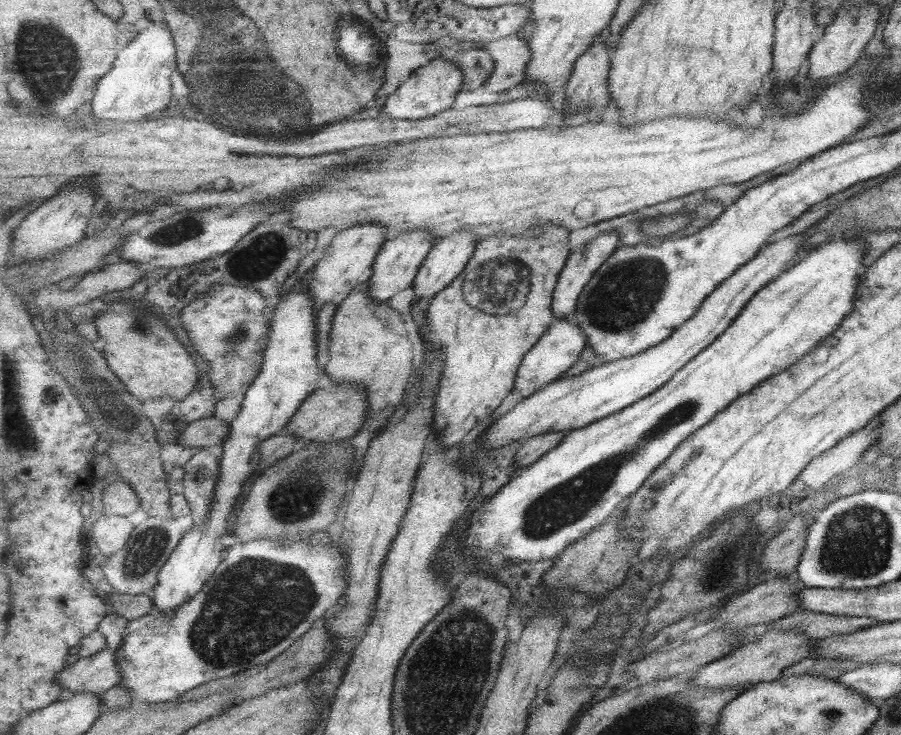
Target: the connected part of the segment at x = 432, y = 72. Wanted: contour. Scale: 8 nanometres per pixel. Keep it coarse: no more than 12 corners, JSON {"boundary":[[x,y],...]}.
{"boundary":[[448,58],[419,67],[385,117],[433,118],[452,109],[463,72]]}

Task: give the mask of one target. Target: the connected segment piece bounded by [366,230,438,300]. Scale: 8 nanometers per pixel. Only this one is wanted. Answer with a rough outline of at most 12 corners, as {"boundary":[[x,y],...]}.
{"boundary":[[428,230],[387,240],[378,252],[370,295],[389,300],[413,288],[438,242]]}

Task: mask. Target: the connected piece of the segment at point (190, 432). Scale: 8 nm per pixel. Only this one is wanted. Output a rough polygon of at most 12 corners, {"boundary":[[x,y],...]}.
{"boundary":[[216,416],[194,420],[179,437],[183,448],[219,449],[230,424]]}

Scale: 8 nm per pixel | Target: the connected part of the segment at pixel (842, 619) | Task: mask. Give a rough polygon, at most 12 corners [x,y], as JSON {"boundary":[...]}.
{"boundary":[[806,610],[772,624],[822,639],[877,626],[867,617]]}

